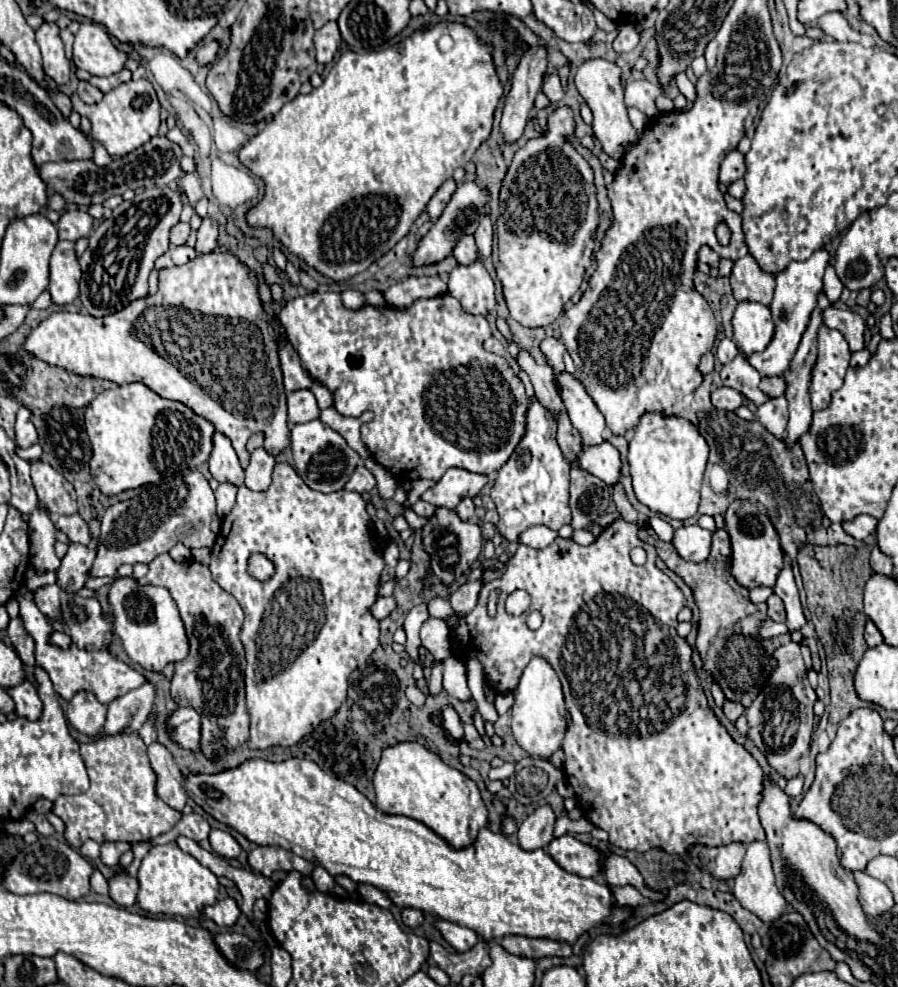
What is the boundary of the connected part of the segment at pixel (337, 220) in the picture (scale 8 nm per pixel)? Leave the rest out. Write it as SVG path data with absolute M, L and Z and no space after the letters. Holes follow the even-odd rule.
M442 21L434 27L430 27L428 31L410 35L404 43L400 43L396 47L388 47L386 51L372 51L372 53L362 53L362 55L358 55L354 51L342 53L338 63L330 69L330 73L326 75L324 83L318 89L314 89L308 95L298 95L294 101L286 103L272 117L272 121L260 133L256 133L252 137L252 141L248 141L238 151L238 159L244 163L244 167L248 167L256 177L260 177L264 181L264 197L252 209L246 211L246 223L250 227L270 229L272 235L290 253L294 253L308 267L316 269L320 275L324 275L332 281L346 281L346 279L354 277L356 273L366 271L374 261L378 261L384 253L388 253L402 237L406 237L412 223L424 211L424 207L430 201L430 197L434 195L434 191L446 179L452 177L452 171L456 167L464 167L472 159L474 151L488 139L490 129L492 129L494 109L498 105L500 95L502 95L502 85L496 77L490 49L478 39L478 35L470 27L460 25L460 23ZM444 35L452 39L452 47L442 51L438 47L438 41Z

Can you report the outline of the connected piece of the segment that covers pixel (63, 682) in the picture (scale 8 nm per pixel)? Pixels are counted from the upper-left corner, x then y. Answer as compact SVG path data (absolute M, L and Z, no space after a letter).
M22 587L18 591L16 599L20 603L20 617L24 621L24 627L36 641L36 667L42 667L48 673L48 677L52 677L52 685L62 699L70 701L76 693L90 691L96 695L96 699L100 703L110 703L116 697L120 697L120 695L128 693L130 689L136 689L144 683L144 677L138 671L128 667L124 661L118 661L110 651L82 651L74 645L70 649L62 651L60 647L50 645L48 637L50 637L52 627L46 621L46 617L38 611L38 607L34 607L32 591Z

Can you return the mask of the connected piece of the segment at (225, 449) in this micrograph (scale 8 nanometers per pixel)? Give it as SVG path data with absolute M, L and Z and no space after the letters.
M222 433L214 435L214 449L208 459L210 473L218 483L232 483L240 487L244 483L244 469L240 465L240 459L230 443L230 439Z

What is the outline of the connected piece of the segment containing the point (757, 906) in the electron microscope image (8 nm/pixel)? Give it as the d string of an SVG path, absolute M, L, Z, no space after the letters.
M752 841L746 847L742 869L734 877L734 897L742 903L742 907L746 907L754 915L758 915L766 925L772 923L772 919L776 919L784 911L786 899L780 895L780 891L776 887L776 879L774 879L772 865L770 865L770 849L764 841Z

